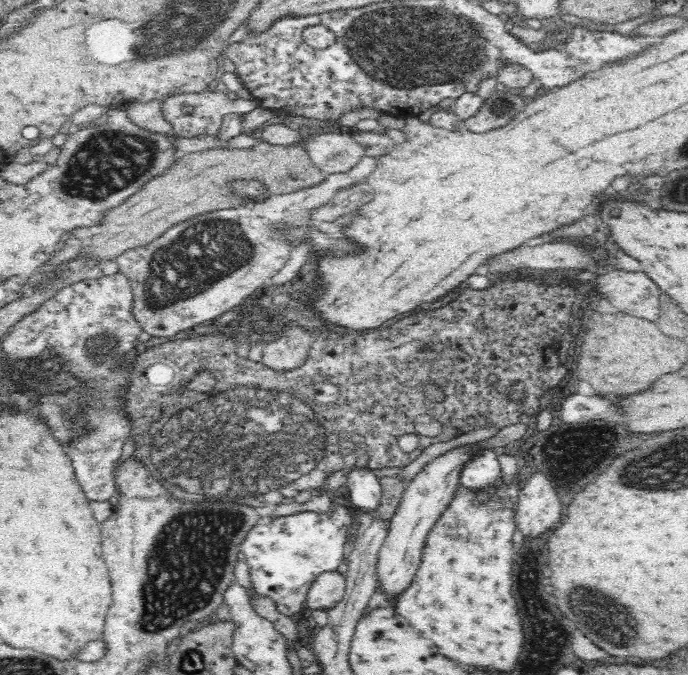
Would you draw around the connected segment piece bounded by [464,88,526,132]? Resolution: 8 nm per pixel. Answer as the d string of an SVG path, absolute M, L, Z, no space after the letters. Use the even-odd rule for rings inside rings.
M507 88L502 92L494 90L490 98L482 99L474 116L464 120L464 128L474 132L488 132L503 127L516 116L516 108L520 110L525 103L526 100L521 97L520 89Z

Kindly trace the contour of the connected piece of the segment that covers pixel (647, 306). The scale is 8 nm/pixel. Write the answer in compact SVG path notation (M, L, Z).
M590 271L578 274L578 278L594 283L602 291L602 298L632 316L648 318L654 322L660 318L662 292L646 272L610 271L596 274Z

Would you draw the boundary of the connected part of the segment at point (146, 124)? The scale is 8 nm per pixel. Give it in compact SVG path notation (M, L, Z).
M153 100L143 101L142 103L132 103L126 110L128 117L150 131L161 133L173 132L172 123L164 117L164 101Z

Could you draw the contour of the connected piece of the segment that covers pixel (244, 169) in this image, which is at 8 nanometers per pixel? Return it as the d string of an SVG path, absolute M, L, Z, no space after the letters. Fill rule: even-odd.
M299 126L299 139L292 144L272 144L260 134L252 135L248 148L214 148L199 154L188 152L161 176L152 178L148 184L134 193L124 204L108 211L100 224L100 233L92 236L81 250L92 260L114 260L128 249L148 244L162 236L175 224L207 212L238 208L253 204L264 204L272 196L312 188L327 179L324 171L312 161L308 144L321 132L318 126ZM235 184L259 184L255 195L242 196L235 190Z

